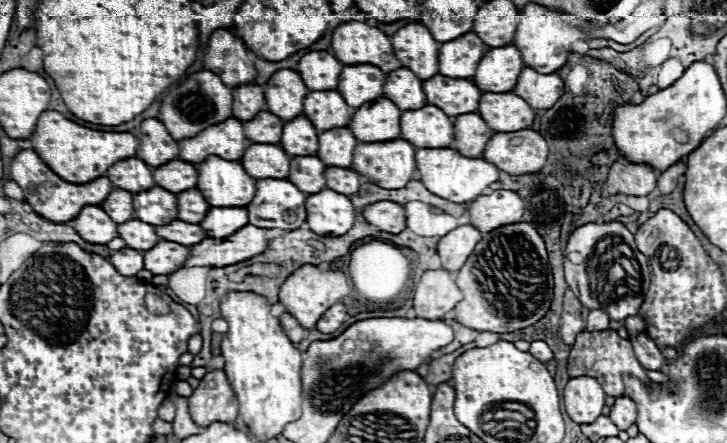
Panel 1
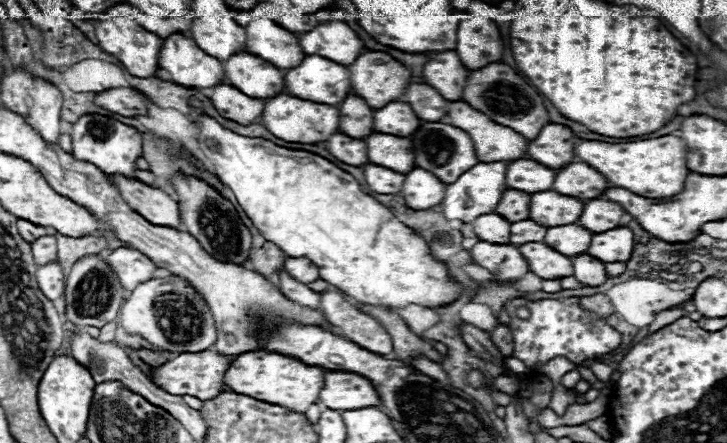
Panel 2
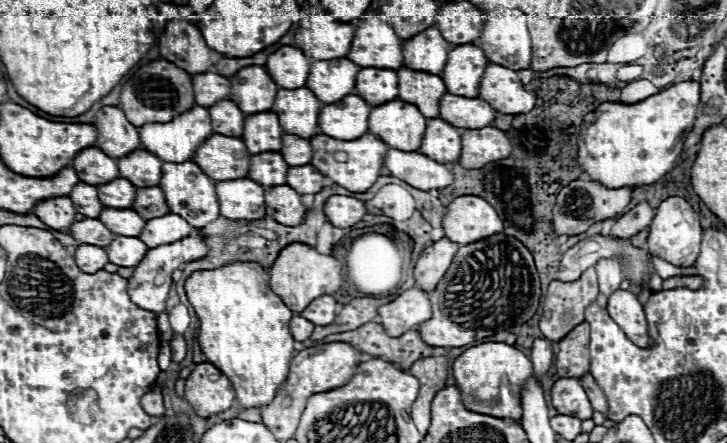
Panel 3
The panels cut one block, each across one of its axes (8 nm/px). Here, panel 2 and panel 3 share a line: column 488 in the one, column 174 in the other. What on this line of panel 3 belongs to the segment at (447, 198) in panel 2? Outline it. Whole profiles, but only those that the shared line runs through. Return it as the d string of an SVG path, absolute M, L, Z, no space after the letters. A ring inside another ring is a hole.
M164 162L160 188L166 194L170 212L188 220L188 224L192 224L194 228L204 228L208 222L212 222L220 216L220 200L218 200L218 192L216 192L216 180L206 176L200 170L200 166L194 162L180 162L180 164Z

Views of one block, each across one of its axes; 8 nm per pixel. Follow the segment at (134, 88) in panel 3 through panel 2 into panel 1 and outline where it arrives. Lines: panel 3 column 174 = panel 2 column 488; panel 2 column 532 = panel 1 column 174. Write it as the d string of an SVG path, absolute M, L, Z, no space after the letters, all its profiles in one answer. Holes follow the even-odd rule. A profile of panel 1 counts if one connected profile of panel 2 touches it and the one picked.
M208 70L190 74L182 84L170 88L160 108L160 120L174 140L192 138L208 126L220 124L228 118L232 118L232 90L214 72Z

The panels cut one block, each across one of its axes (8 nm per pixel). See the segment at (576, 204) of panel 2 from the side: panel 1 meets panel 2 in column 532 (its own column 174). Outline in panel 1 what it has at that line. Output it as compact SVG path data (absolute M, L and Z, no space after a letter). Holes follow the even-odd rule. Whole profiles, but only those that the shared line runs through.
M156 186L146 192L134 194L134 214L138 220L160 226L168 224L168 220L178 218L178 204L176 204L176 194Z

